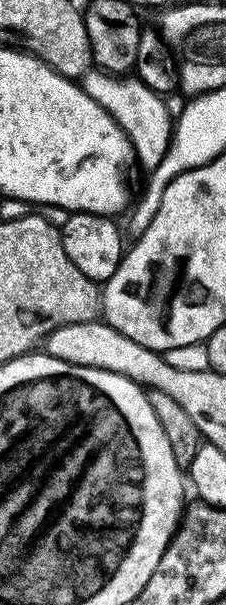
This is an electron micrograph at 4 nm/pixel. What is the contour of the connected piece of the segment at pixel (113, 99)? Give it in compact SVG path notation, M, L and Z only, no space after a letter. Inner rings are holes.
M101 70L87 72L81 77L80 87L86 91L88 98L95 100L122 127L130 140L133 155L146 170L152 170L162 161L172 139L172 112L170 116L162 101L165 99L159 93L152 91L149 85L137 78L123 78Z

